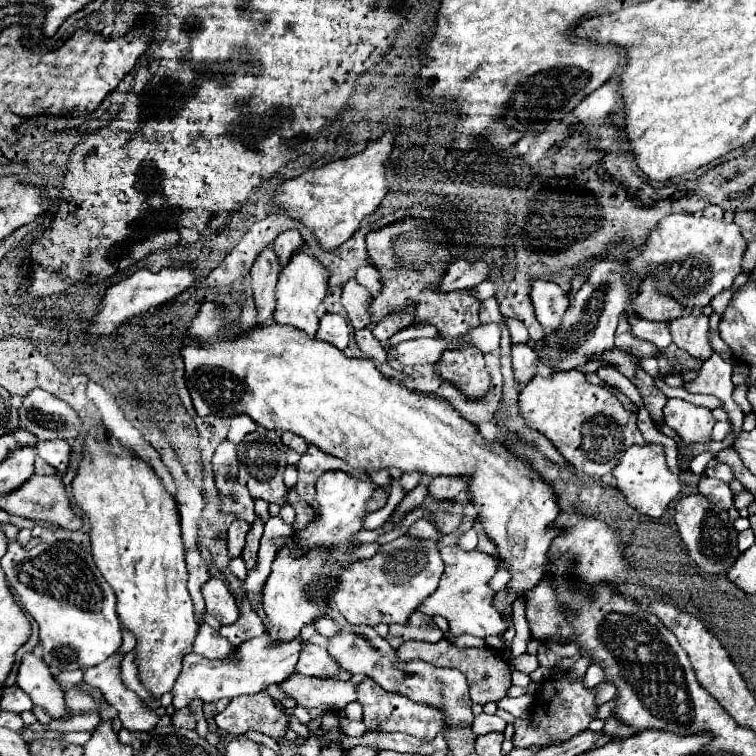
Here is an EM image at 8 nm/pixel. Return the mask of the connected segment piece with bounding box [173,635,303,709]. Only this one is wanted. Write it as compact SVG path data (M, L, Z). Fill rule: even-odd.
M253 637L245 643L241 643L235 651L237 663L233 661L217 661L217 659L207 659L197 653L189 653L183 657L183 669L181 675L177 677L177 683L173 687L173 705L177 709L187 707L195 697L205 701L205 703L215 703L223 697L233 699L239 695L251 695L267 689L271 683L281 683L287 681L293 673L297 673L295 665L301 653L301 639L293 639L289 643L279 643L279 645L269 645L269 641L261 637Z

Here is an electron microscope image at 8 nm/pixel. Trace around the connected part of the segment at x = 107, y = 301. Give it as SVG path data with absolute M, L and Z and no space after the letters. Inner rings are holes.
M183 267L183 269L161 269L159 273L151 273L149 269L141 269L137 273L133 273L131 277L127 277L125 281L113 285L105 297L103 297L103 303L101 303L101 309L99 313L95 315L95 321L89 325L89 335L93 337L99 337L99 335L109 335L115 327L119 327L125 319L129 317L135 317L139 313L145 313L153 307L159 307L161 303L165 301L171 301L175 299L179 293L183 293L189 285L193 285L195 277L193 273Z

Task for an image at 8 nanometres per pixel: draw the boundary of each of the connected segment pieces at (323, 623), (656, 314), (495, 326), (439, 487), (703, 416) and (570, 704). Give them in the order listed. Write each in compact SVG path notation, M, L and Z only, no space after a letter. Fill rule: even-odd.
M319 617L319 621L315 621L313 627L315 627L321 635L325 635L325 637L331 637L331 635L337 633L337 625L335 625L331 619L325 619L325 617Z
M647 277L639 285L637 297L633 299L633 313L645 321L673 321L673 317L683 315L683 307L669 295L659 295L653 291L655 277Z
M491 323L491 325L479 325L475 329L471 329L465 335L465 343L475 345L481 353L491 353L495 349L499 349L499 335L501 329L505 327L505 323Z
M435 477L429 481L429 497L437 501L455 499L461 491L465 491L467 479L465 477Z
M670 398L665 406L665 424L675 429L685 443L707 443L711 441L715 419L705 407L695 407L685 400Z
M565 675L559 681L547 681L541 693L535 697L535 709L531 715L531 723L525 719L515 721L515 747L531 747L531 745L551 745L557 741L567 741L573 735L587 729L587 725L595 719L595 695L593 689L585 689L583 681L569 681Z

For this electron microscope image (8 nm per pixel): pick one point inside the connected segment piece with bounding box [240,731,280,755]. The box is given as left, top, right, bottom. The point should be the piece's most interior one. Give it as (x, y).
(254, 736)

